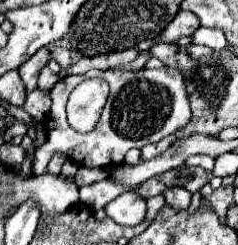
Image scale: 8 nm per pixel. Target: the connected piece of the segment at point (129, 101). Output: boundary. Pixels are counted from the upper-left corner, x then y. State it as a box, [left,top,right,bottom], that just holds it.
[33,66,187,174]

